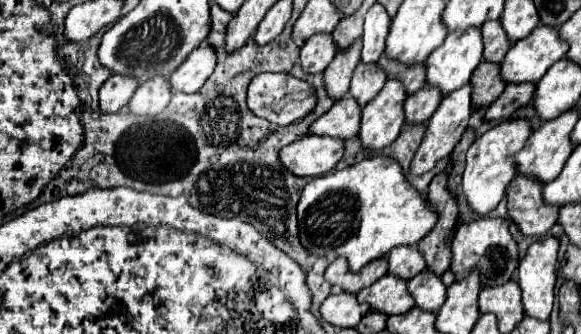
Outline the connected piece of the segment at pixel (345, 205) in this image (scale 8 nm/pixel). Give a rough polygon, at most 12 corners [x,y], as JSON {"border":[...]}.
{"border":[[384,156],[314,178],[302,246],[358,272],[436,212]]}

